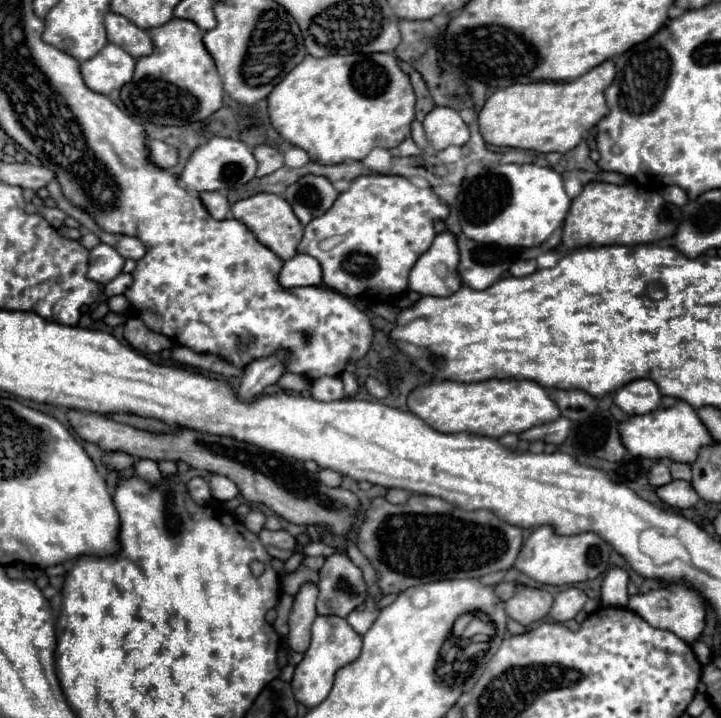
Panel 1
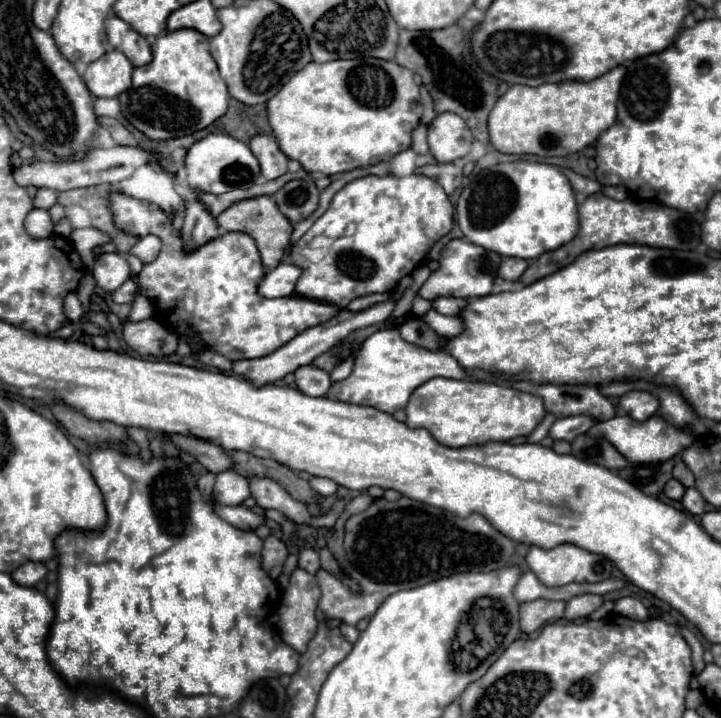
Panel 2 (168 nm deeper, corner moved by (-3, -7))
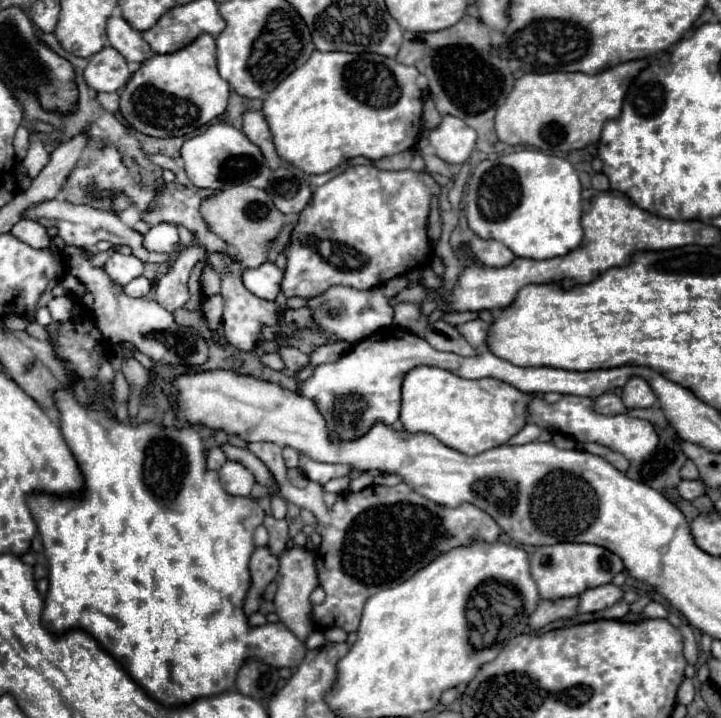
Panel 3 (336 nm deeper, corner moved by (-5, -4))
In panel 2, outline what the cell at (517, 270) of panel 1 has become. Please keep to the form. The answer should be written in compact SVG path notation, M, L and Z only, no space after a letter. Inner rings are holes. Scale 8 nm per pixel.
M517 257L505 259L499 267L499 277L503 277L505 281L517 283L521 279L521 275L527 271L527 267L529 267L529 263L525 259L517 259Z

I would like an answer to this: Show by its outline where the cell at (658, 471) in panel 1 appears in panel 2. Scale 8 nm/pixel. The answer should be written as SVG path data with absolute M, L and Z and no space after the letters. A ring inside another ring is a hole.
M669 479L669 483L665 483L665 489L663 489L663 493L675 501L679 501L683 497L683 491L685 491L685 487L677 479Z

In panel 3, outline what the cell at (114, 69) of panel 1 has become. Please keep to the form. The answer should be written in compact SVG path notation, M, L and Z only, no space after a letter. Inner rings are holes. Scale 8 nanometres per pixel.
M111 46L93 54L85 72L85 82L97 92L119 92L131 78L125 58Z

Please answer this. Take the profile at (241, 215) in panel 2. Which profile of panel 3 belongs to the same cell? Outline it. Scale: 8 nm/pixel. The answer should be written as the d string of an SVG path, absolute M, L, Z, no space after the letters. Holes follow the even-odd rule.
M237 184L235 188L223 188L201 200L201 216L207 228L225 240L235 250L235 260L241 268L257 268L267 260L271 242L279 236L285 216L271 204L265 190L253 188L251 184Z

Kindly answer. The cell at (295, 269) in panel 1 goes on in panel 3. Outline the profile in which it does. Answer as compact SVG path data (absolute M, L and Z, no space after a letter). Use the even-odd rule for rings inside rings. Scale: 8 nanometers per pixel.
M265 262L253 270L243 270L241 274L243 286L263 300L275 300L275 296L279 294L281 278L283 278L283 270L279 270L271 262Z

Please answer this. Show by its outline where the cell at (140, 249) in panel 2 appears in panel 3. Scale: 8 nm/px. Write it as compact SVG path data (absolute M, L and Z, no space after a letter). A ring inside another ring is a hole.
M157 224L157 226L151 226L151 230L145 234L143 244L145 244L147 250L165 252L165 254L175 254L175 252L181 250L177 226L173 226L173 224Z

